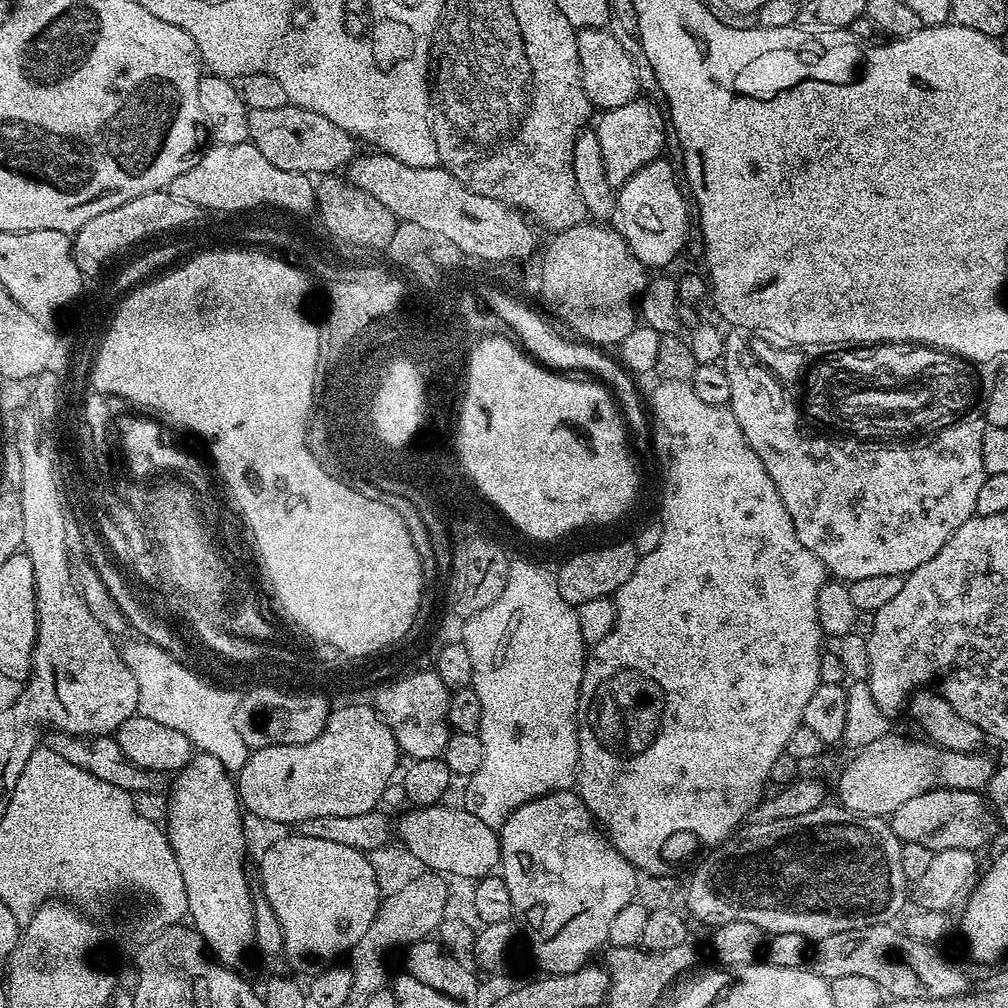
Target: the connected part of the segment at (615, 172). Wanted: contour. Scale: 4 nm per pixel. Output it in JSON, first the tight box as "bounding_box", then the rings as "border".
{"bounding_box":[594,98,666,189],"border":[[[647,98],[626,102],[626,106],[610,108],[599,113],[600,121],[594,124],[598,142],[602,146],[602,163],[606,165],[606,179],[610,186],[619,189],[631,176],[638,174],[642,166],[657,159],[664,148],[666,116],[659,103]]]}

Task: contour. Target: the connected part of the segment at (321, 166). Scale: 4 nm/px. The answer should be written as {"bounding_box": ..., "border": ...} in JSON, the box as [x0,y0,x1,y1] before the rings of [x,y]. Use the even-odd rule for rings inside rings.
{"bounding_box":[248,102,358,174],"border":[[[289,102],[275,110],[251,110],[248,113],[248,139],[274,166],[305,174],[332,174],[345,169],[358,155],[358,140],[347,128],[334,126],[330,118],[314,114],[314,110],[299,108]]]}

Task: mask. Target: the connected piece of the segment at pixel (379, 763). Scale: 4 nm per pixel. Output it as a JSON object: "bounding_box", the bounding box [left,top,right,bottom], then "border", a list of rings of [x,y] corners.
{"bounding_box":[235,707,402,826],"border":[[[340,707],[338,715],[330,717],[326,730],[310,742],[271,744],[249,751],[248,760],[240,768],[235,781],[236,791],[243,811],[249,817],[257,816],[272,824],[299,826],[306,818],[326,818],[326,814],[366,814],[379,805],[376,803],[383,798],[399,760],[402,760],[400,747],[383,716],[372,716],[368,708]]]}

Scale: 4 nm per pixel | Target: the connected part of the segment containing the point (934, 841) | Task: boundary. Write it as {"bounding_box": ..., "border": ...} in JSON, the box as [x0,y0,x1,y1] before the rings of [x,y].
{"bounding_box":[890,788,994,854],"border":[[[935,788],[910,802],[902,802],[890,818],[894,834],[901,842],[918,842],[933,854],[942,850],[970,850],[976,852],[992,836],[994,813],[980,792],[967,792],[953,788]]]}

